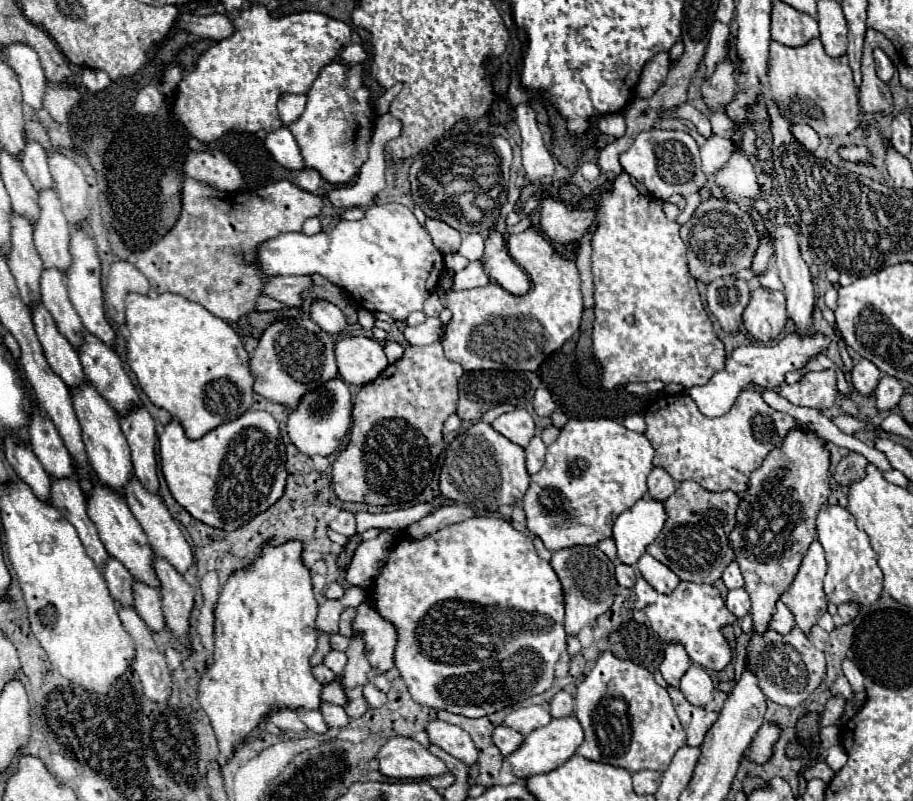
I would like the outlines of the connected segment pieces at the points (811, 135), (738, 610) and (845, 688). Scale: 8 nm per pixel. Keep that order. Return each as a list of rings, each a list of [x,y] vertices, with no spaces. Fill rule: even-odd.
[[[794,125],[792,133],[808,151],[816,151],[816,147],[820,145],[818,133],[812,127],[808,127],[808,125]]]
[[[746,589],[728,591],[726,605],[728,605],[728,609],[730,609],[738,619],[744,617],[744,615],[748,615],[748,611],[750,611],[750,597],[748,597]]]
[[[840,675],[836,681],[834,681],[834,685],[832,685],[832,695],[840,695],[840,697],[844,697],[844,699],[850,699],[852,697],[852,689],[850,689],[850,683],[848,683],[848,679],[844,677],[844,675]]]

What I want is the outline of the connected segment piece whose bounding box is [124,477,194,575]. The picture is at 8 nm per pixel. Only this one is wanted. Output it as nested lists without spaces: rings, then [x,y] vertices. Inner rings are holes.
[[[136,477],[126,485],[124,497],[126,497],[126,503],[128,503],[132,515],[138,519],[138,523],[140,523],[142,529],[144,529],[144,533],[148,535],[148,541],[150,541],[150,547],[154,549],[154,553],[156,553],[158,557],[166,559],[180,575],[184,575],[184,573],[190,569],[190,565],[194,563],[194,555],[192,555],[192,549],[190,549],[186,537],[182,535],[180,527],[176,525],[176,521],[174,521],[172,515],[168,513],[164,501],[162,501],[158,495],[148,493]]]

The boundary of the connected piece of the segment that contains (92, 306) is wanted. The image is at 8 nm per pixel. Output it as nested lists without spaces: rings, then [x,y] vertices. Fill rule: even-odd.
[[[80,227],[72,231],[72,243],[70,243],[70,253],[72,253],[72,265],[66,271],[66,285],[68,285],[68,295],[70,301],[76,309],[76,313],[80,315],[84,329],[94,335],[96,339],[100,339],[104,345],[114,347],[114,329],[110,327],[110,323],[106,321],[104,315],[104,299],[102,299],[102,285],[100,285],[100,259],[94,247],[94,239],[88,233],[88,227]]]

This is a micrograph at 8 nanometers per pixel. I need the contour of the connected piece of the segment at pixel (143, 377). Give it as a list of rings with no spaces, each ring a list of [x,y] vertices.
[[[130,293],[128,299],[126,299],[126,325],[128,325],[128,331],[130,331],[130,337],[128,337],[128,365],[130,369],[136,373],[138,381],[140,381],[140,387],[142,391],[148,395],[148,399],[156,405],[156,407],[162,407],[166,409],[172,417],[176,417],[184,431],[186,431],[186,437],[188,439],[200,439],[204,437],[208,431],[216,429],[218,425],[226,423],[226,421],[234,421],[238,419],[244,411],[250,409],[252,405],[252,383],[254,383],[254,377],[250,375],[250,369],[248,369],[248,353],[240,341],[240,337],[236,335],[236,331],[222,319],[214,317],[210,311],[206,311],[204,307],[200,307],[198,303],[192,303],[180,295],[174,295],[174,293],[162,293],[162,295],[140,295],[140,293]]]

